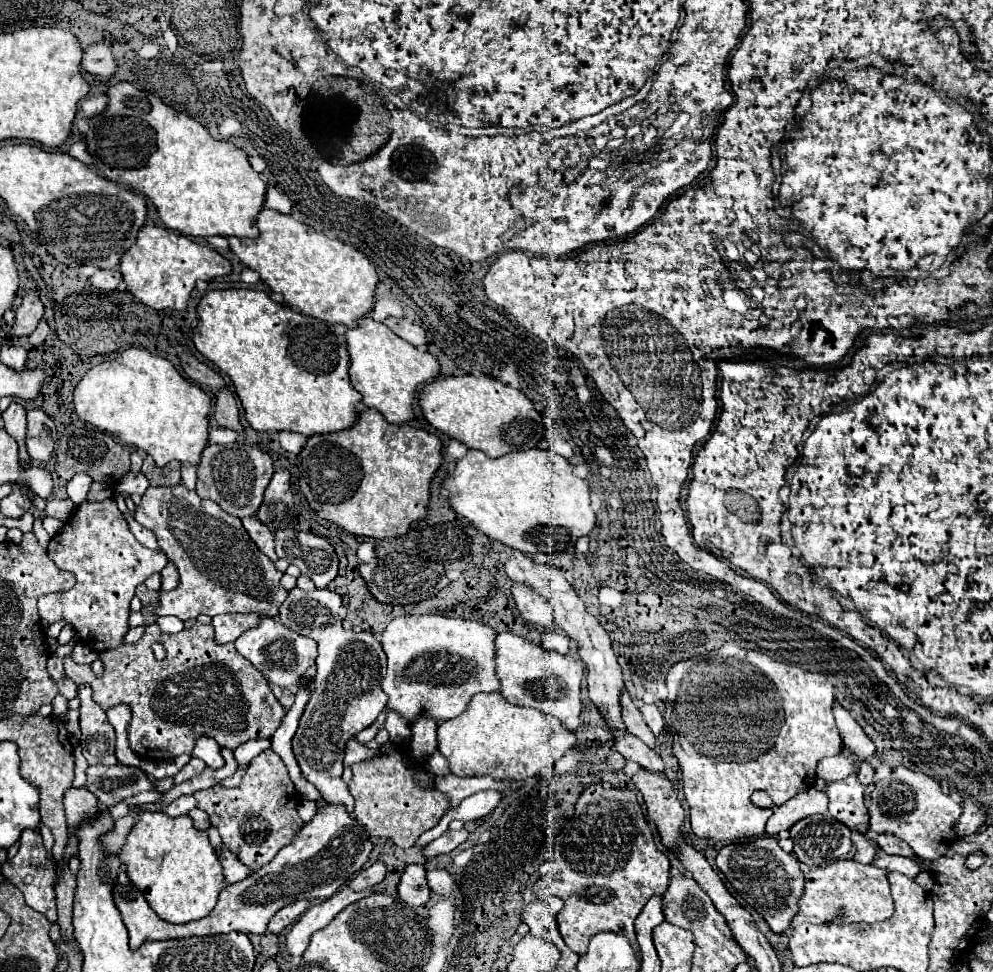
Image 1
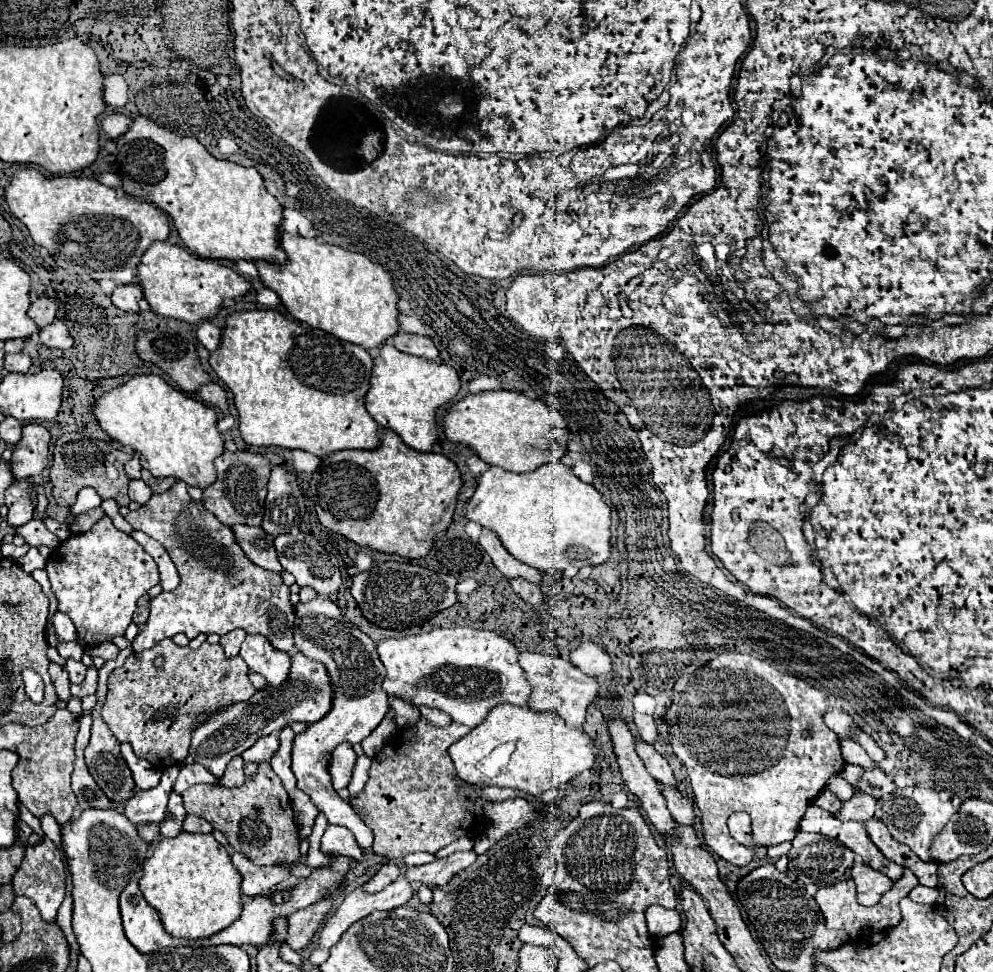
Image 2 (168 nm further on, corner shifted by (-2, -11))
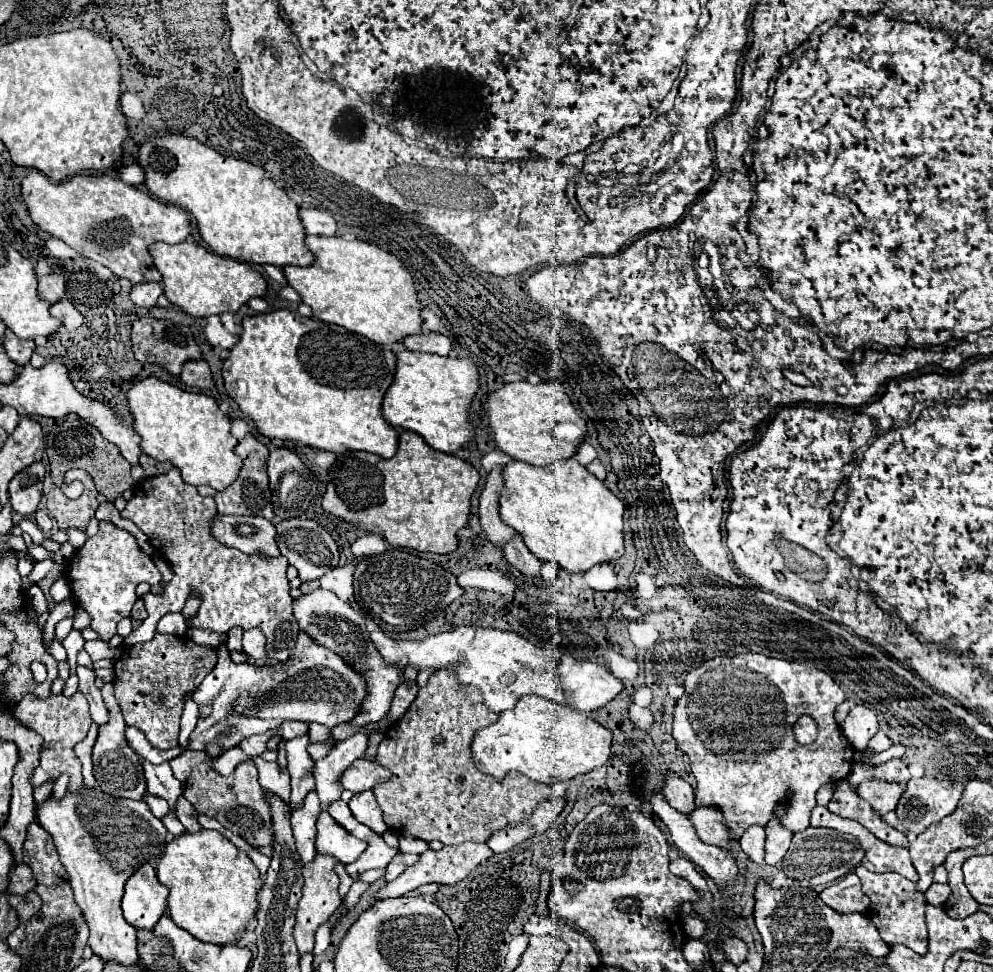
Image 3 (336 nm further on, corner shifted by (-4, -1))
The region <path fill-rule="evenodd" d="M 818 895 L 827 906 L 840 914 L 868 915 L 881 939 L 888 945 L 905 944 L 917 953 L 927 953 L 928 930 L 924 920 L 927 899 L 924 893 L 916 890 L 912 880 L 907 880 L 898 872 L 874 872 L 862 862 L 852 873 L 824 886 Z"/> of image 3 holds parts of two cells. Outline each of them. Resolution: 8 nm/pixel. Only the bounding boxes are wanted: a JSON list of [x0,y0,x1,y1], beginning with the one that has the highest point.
[[853,863,928,953],[819,872,871,915]]

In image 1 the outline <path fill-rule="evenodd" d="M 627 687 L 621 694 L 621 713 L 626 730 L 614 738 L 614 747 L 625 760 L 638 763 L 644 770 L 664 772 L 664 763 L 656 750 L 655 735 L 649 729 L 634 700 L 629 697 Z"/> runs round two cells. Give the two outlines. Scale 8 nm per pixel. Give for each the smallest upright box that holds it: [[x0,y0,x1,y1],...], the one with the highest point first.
[[620,686,657,749],[614,730,664,772]]

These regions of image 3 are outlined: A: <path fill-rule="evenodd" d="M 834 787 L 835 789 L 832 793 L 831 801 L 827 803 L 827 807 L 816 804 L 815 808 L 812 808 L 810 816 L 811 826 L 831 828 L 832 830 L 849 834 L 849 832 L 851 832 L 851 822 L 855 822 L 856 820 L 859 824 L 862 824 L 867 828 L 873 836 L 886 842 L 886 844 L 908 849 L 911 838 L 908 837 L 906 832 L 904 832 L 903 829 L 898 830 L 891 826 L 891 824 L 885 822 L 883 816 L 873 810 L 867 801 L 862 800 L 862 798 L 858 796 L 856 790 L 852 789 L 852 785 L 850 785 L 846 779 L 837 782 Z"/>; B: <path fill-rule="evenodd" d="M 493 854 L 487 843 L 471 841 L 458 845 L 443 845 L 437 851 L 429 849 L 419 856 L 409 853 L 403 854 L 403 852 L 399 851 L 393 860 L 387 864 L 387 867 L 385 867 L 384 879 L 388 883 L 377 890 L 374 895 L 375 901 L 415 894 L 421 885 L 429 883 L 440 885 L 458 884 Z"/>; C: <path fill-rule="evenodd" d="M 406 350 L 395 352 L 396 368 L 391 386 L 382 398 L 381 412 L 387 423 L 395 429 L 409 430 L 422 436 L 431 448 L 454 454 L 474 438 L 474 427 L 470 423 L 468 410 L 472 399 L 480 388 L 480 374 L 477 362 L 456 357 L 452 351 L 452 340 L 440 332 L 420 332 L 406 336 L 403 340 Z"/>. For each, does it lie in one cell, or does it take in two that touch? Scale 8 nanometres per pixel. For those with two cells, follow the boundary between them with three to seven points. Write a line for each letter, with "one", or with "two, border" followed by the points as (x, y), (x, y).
A: two, border (825, 807), (842, 817), (849, 817), (854, 820)
B: two, border (419, 856), (414, 863), (388, 882)
C: two, border (406, 349), (437, 353), (439, 355), (452, 354)

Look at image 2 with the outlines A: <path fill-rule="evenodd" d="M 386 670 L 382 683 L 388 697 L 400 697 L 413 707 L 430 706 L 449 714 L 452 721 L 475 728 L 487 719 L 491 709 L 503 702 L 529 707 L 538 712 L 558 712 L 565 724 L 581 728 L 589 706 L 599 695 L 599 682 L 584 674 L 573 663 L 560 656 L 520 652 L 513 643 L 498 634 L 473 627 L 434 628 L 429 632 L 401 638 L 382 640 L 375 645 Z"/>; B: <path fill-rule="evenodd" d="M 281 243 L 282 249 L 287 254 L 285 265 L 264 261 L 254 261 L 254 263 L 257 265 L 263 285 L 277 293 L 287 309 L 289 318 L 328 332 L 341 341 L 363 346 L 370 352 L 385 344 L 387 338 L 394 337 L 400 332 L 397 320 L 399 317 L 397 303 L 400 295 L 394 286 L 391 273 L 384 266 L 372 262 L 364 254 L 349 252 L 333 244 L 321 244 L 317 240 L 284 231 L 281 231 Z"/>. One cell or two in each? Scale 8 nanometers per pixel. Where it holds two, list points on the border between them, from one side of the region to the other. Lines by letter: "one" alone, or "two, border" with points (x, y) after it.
A: two, border (520, 652), (517, 656), (517, 661), (531, 687), (527, 701), (528, 706)
B: one

